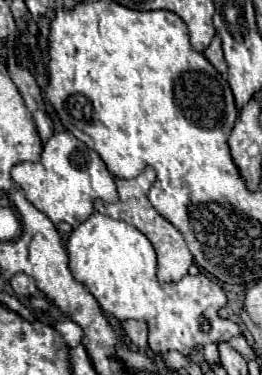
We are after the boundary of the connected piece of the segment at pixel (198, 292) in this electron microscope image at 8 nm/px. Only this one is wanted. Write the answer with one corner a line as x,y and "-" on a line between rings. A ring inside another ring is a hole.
92,213
84,223
74,227
66,243
70,271
76,281
80,281
100,303
104,313
114,315
118,321
142,319
148,323
150,349
160,351
180,351
190,355
194,347
216,343
220,339
228,341
240,335
240,327
228,319
218,317
218,309
226,305
226,295
212,279
204,273
192,277
186,275
180,283
158,283
156,281
156,253
146,235
142,235
134,225
112,219
102,213
-
202,319
208,319
210,329
202,329

